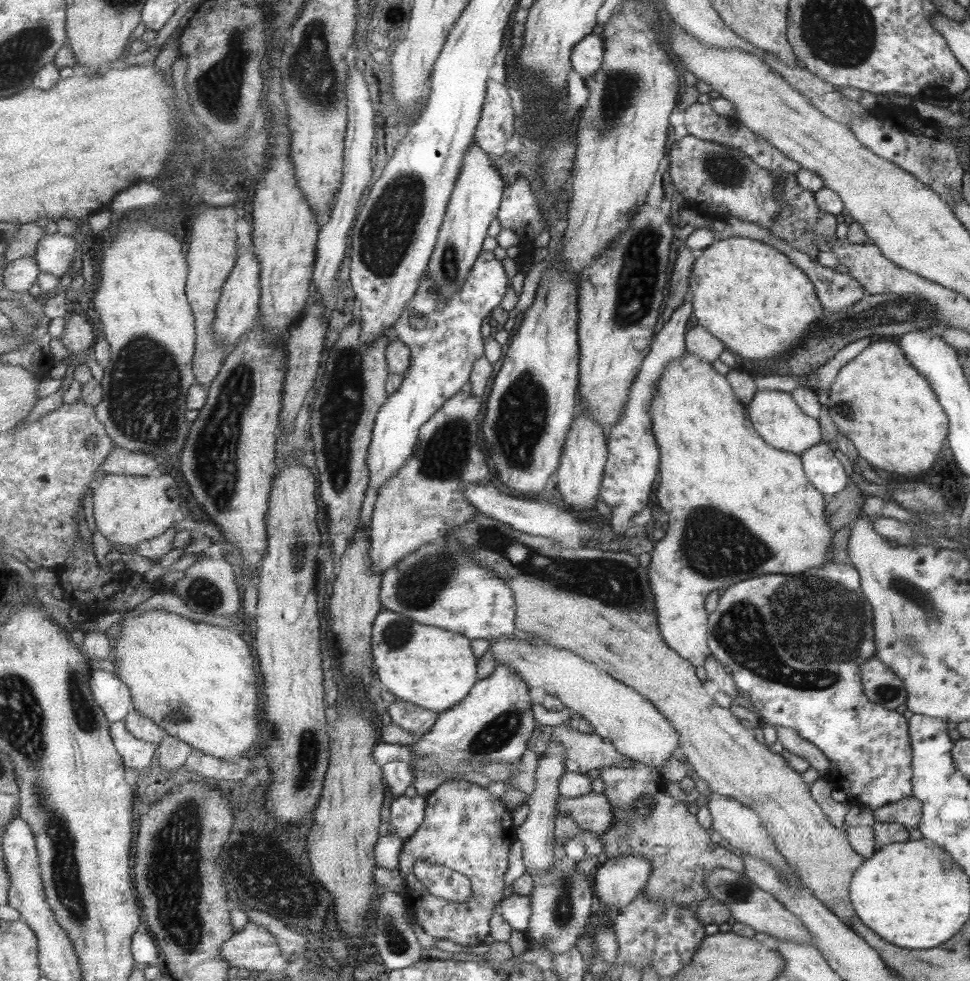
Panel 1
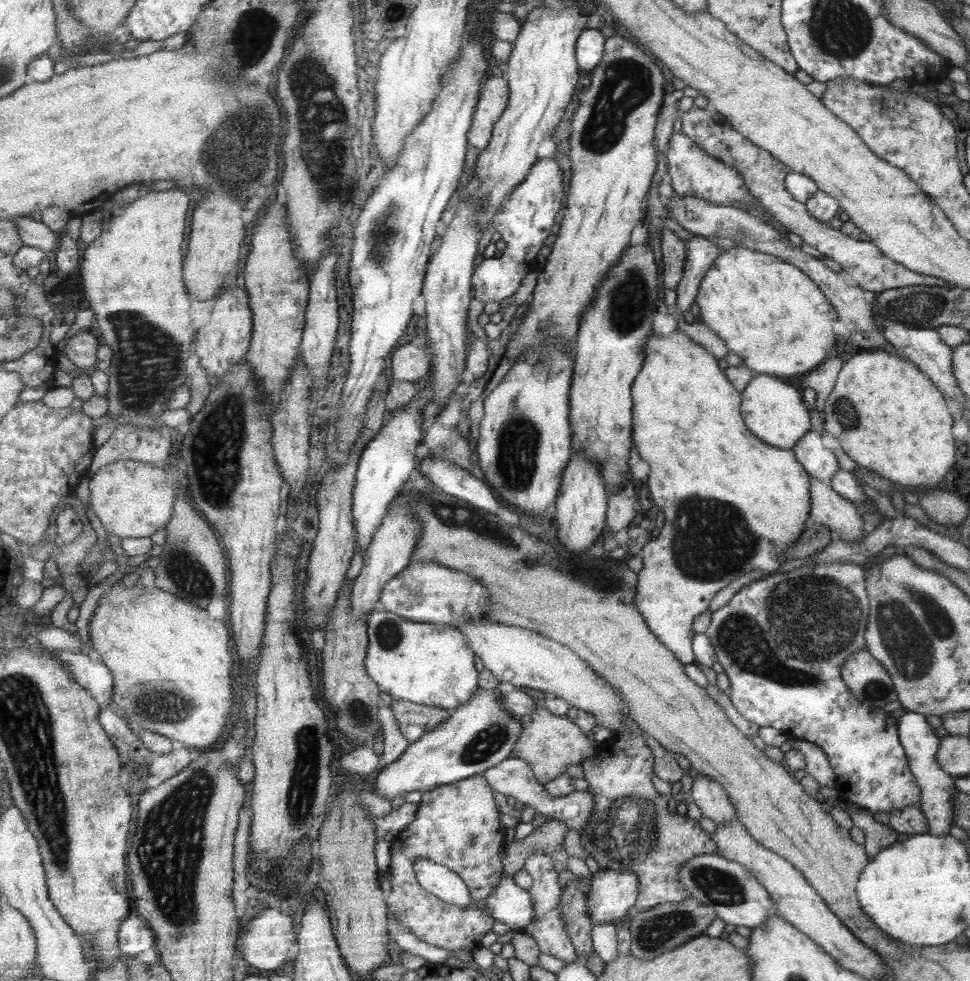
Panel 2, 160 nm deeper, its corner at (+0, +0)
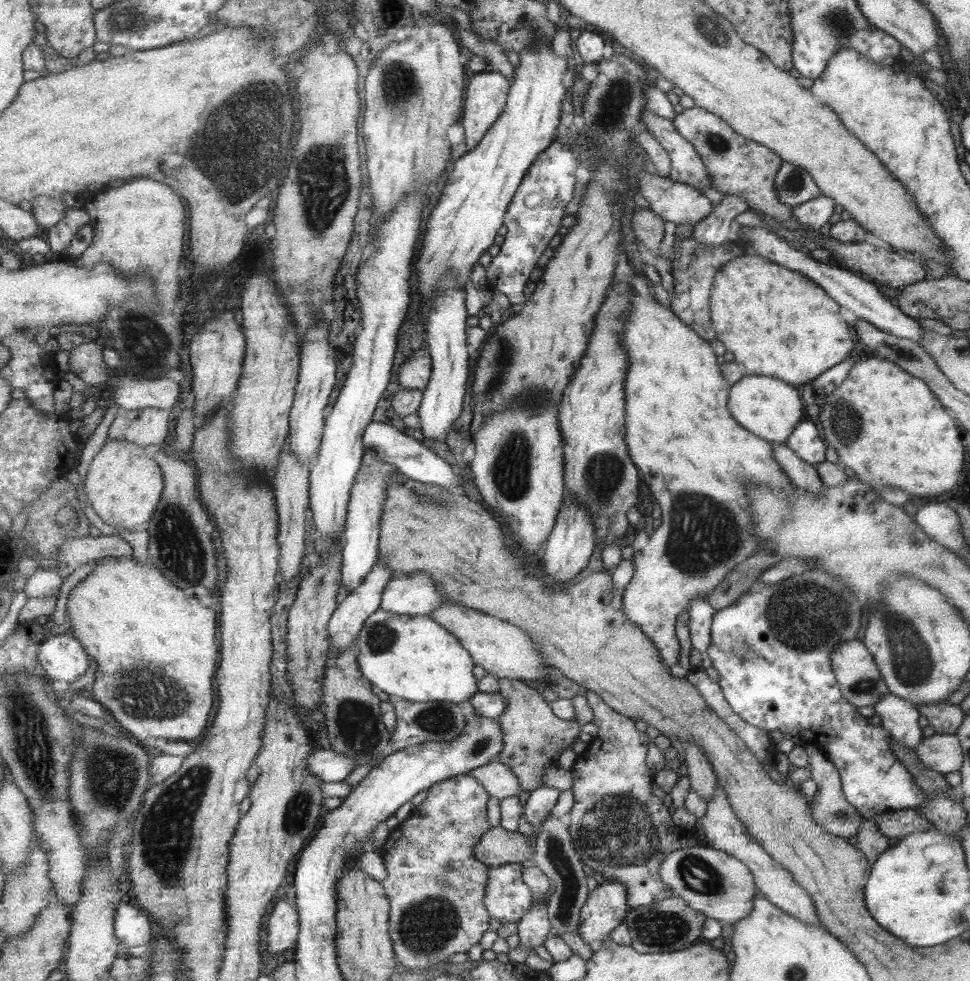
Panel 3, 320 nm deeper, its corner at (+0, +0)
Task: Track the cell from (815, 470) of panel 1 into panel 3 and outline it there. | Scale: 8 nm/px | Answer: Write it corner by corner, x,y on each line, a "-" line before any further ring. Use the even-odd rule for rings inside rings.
800,422
792,430
785,443
787,447
801,460
807,462
807,464
815,466
823,462
823,452
825,452
826,444
821,442
815,424

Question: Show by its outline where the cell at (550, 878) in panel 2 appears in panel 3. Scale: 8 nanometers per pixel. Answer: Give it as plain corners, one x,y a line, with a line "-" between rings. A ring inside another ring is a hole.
541,899
534,903
532,909
518,923
517,934
520,938
518,947
507,953
509,960
526,963
530,950
544,946
548,934
553,931
548,915
548,903

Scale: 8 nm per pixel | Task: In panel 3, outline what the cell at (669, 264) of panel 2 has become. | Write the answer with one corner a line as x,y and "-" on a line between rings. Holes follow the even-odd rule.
638,206
632,214
630,226
632,226
636,239
641,242
651,255
657,257
664,235
664,219
650,209

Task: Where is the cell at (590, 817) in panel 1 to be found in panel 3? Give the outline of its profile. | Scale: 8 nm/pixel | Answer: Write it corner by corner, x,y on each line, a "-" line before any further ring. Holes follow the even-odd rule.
501,761
480,766
470,772
488,791
491,797
509,798
521,794
522,788
518,776

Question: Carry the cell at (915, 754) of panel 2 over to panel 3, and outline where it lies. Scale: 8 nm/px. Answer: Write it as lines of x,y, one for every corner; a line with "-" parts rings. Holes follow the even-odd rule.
889,693
872,705
874,715
881,721
880,726
887,729
898,743
913,750
923,740
922,728
918,724
920,714
912,703

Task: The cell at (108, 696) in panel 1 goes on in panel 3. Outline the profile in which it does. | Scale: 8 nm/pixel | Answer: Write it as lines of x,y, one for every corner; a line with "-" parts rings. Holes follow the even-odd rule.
71,632
50,636
38,653
45,676
67,683
75,682
89,670
89,656
85,646

